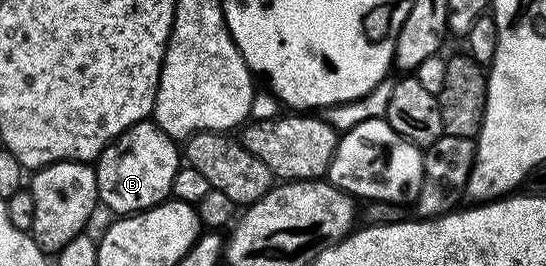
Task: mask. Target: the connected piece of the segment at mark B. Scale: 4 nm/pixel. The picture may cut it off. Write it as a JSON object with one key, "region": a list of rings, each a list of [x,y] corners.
{"region":[[[143,121],[129,127],[123,135],[117,135],[96,160],[94,172],[98,186],[98,198],[114,211],[115,216],[137,215],[167,202],[172,195],[172,181],[180,166],[180,147],[169,135],[165,135],[153,121]]]}

